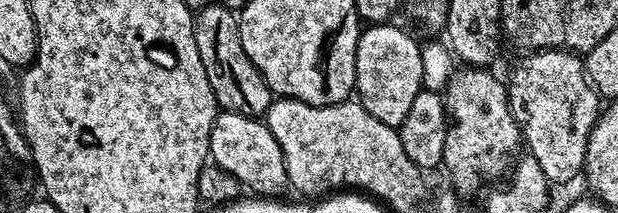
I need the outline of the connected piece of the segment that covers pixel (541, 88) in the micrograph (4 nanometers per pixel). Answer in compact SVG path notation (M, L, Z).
M551 49L532 51L523 56L510 71L506 100L522 131L529 158L540 164L544 177L551 184L570 183L577 175L579 178L583 174L588 137L600 114L595 84L588 78L583 60L575 52Z

